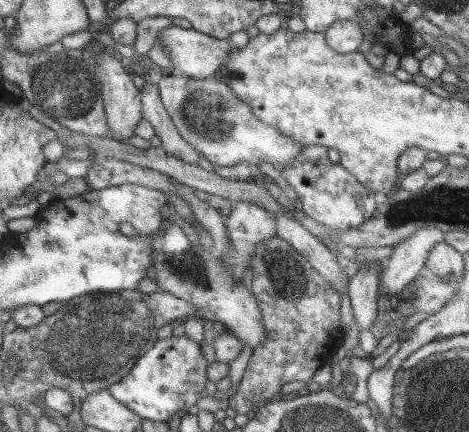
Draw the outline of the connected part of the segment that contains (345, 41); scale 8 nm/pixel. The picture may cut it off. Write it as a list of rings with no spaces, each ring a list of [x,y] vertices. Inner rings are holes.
[[[353,20],[334,21],[324,32],[326,44],[338,54],[356,51],[362,42],[363,32]]]

